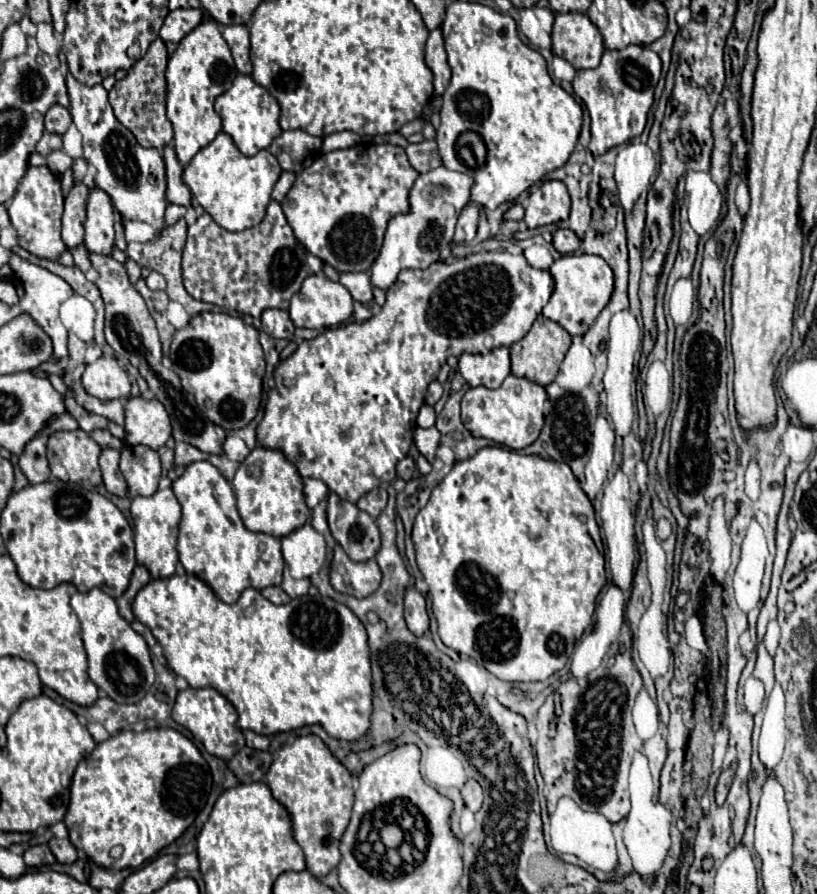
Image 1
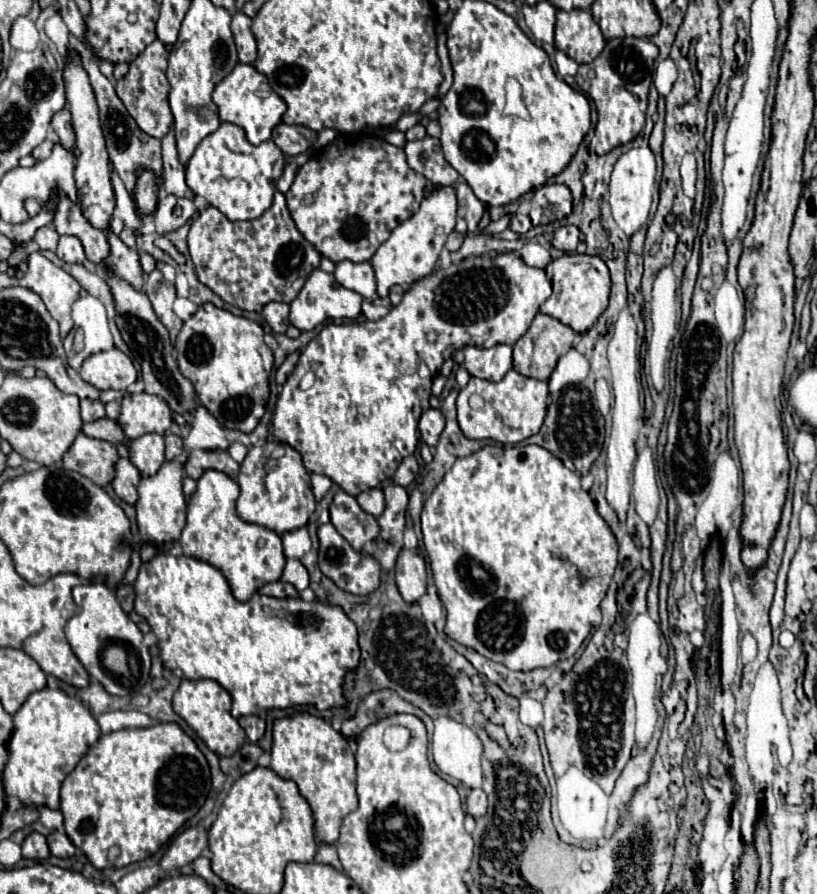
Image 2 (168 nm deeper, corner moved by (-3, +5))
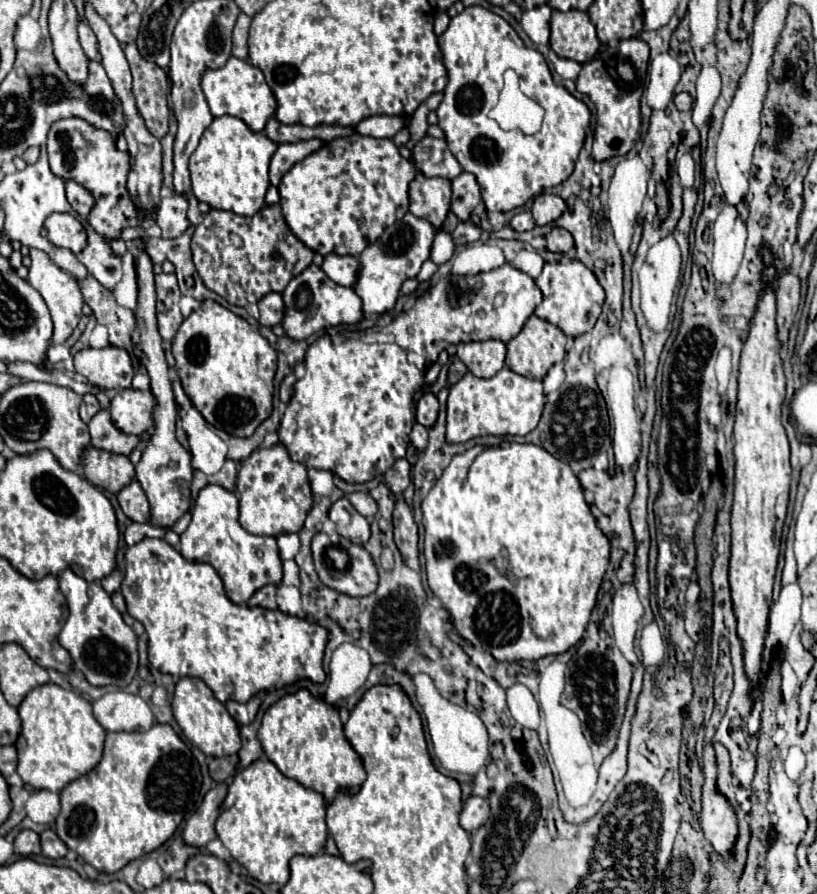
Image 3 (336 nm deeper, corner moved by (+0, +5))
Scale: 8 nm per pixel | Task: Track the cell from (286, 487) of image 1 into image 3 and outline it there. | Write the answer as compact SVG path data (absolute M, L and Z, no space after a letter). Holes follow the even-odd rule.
M282 444L258 448L242 462L236 492L240 496L240 524L252 534L278 536L298 532L314 504L306 466L290 460Z

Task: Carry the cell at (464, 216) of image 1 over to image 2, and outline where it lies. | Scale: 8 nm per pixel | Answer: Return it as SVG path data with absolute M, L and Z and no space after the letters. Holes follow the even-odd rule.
M459 182L455 186L455 196L457 196L457 226L455 226L455 230L461 234L477 232L479 220L485 212L485 204L473 194L473 190L471 190L471 186L467 186L467 182Z

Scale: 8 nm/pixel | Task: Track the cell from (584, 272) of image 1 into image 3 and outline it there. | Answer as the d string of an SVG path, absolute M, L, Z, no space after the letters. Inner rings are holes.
M580 260L544 264L544 270L536 278L536 284L540 286L540 290L544 294L542 304L536 306L536 310L534 310L534 314L538 318L548 320L550 324L558 326L566 336L580 336L594 328L596 318L602 312L604 288L600 286L598 278L592 274L592 270L586 268Z

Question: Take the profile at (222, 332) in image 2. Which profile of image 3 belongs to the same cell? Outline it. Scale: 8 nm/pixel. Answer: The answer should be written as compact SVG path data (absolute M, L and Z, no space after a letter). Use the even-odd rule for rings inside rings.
M204 300L178 328L172 354L184 392L206 422L232 436L252 436L272 412L276 352L258 328L214 300Z

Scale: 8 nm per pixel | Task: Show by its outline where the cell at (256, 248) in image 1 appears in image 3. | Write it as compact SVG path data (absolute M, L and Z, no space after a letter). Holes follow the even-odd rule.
M270 204L252 218L212 208L196 226L190 240L196 272L202 282L228 304L254 304L270 292L284 292L288 282L312 264L314 252L288 228L280 204Z

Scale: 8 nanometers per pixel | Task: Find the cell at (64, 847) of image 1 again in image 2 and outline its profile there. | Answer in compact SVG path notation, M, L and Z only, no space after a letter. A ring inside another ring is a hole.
M51 832L47 836L47 844L49 844L49 850L53 856L57 858L69 858L75 854L75 846L71 844L71 840L67 838L67 834L61 834L61 832Z

